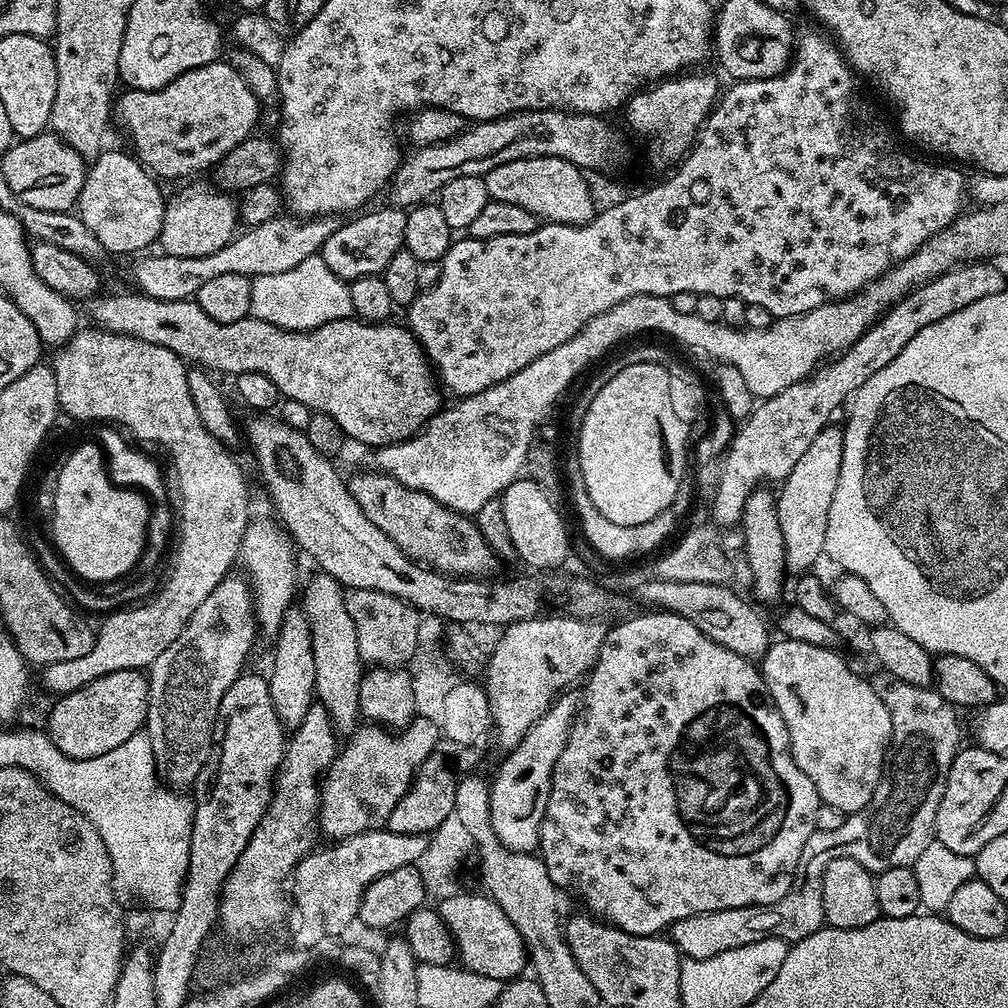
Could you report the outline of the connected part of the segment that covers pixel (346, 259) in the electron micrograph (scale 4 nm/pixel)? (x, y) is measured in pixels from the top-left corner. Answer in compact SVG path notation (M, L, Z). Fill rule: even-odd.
M373 207L345 219L348 221L345 224L343 221L336 227L334 234L326 238L318 255L324 259L326 266L330 266L330 270L334 270L334 274L338 274L340 280L351 282L367 276L380 276L390 263L390 258L394 258L394 254L398 254L404 247L408 213L403 208L387 207Z

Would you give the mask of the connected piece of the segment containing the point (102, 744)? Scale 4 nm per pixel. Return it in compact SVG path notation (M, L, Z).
M135 668L114 670L114 674L98 678L82 686L82 690L74 690L74 694L61 696L55 703L46 725L54 746L58 746L58 750L72 760L94 758L98 754L106 754L106 750L114 750L114 746L122 746L126 738L145 727L148 718L148 677Z

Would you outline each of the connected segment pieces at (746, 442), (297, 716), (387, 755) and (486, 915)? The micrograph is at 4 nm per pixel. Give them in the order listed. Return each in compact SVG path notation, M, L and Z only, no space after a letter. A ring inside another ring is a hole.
M968 262L945 272L943 276L926 281L925 284L917 284L872 327L867 328L863 336L859 336L849 348L839 353L838 358L813 371L810 378L761 399L753 407L748 419L737 427L732 445L724 455L718 490L710 498L711 519L720 526L739 525L746 498L750 498L754 489L765 482L772 482L768 480L783 482L790 470L794 470L796 463L802 459L802 454L806 454L810 442L818 438L821 430L829 427L831 420L828 419L843 404L845 407L846 401L856 389L863 386L866 378L878 374L882 366L890 366L890 362L894 362L894 358L902 354L902 346L906 346L906 342L910 342L910 338L914 338L918 330L926 330L926 326L942 322L942 318L950 318L950 314L958 314L958 310L966 310L966 306L978 302L978 298L1005 291L1004 276L992 264L995 263Z
M299 607L289 608L284 621L276 633L276 649L272 652L272 669L266 672L268 689L274 710L281 724L296 729L314 703L314 646L310 638L310 622L307 614Z
M417 715L405 728L399 729L398 734L381 725L371 722L357 727L343 741L337 751L336 758L328 767L320 787L320 811L318 828L321 833L329 836L329 841L339 842L360 832L375 832L383 829L388 823L390 814L394 814L394 806L406 795L416 779L416 773L421 766L437 751L436 743L442 740L442 729L434 722Z
M460 890L455 896L439 901L438 911L450 930L452 940L456 943L458 960L461 960L476 975L476 978L507 982L517 979L523 973L520 972L523 970L524 964L526 968L526 947L523 935L515 928L514 922L503 912L502 906L491 896L487 894L475 896L472 892Z

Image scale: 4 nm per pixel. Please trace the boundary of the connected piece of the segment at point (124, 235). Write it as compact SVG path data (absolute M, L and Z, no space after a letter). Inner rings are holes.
M101 151L100 155L87 165L84 185L80 197L76 200L75 211L108 254L140 254L159 241L166 196L160 193L161 185L157 177L153 176L135 155L127 151L108 151Z

